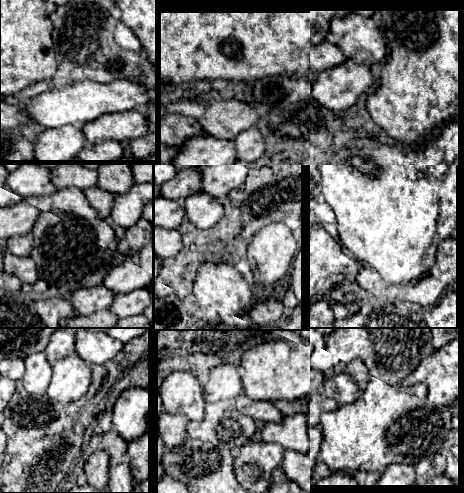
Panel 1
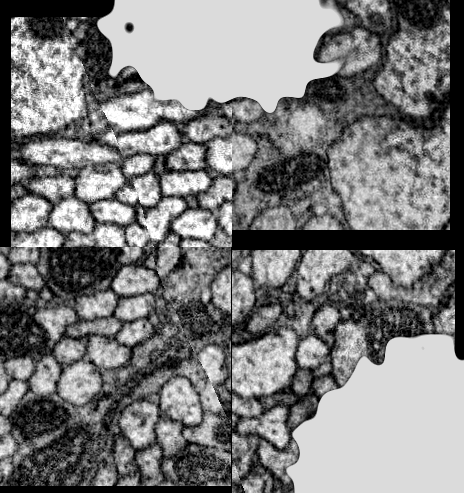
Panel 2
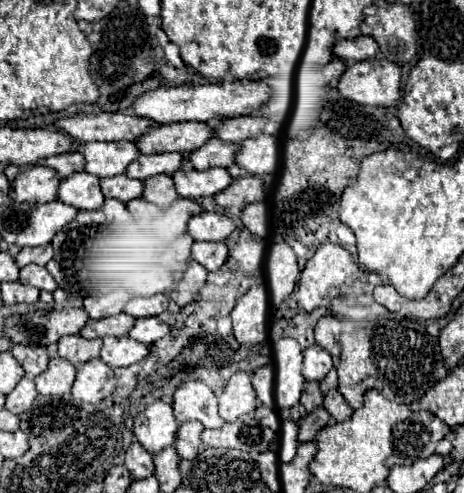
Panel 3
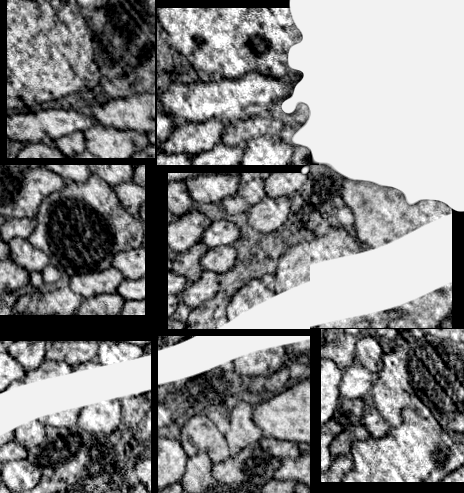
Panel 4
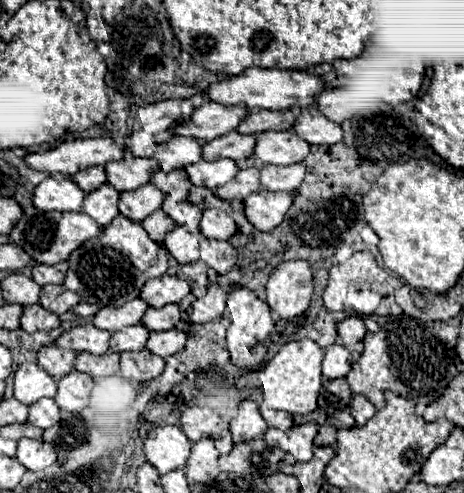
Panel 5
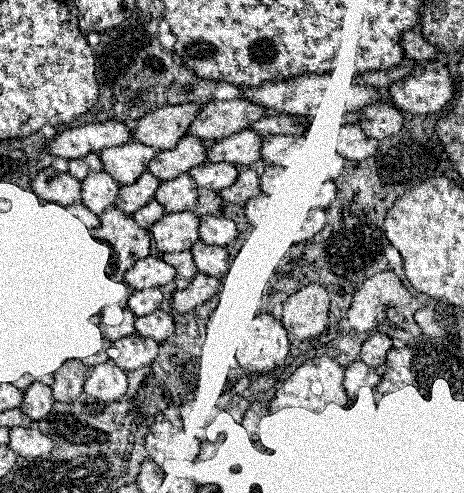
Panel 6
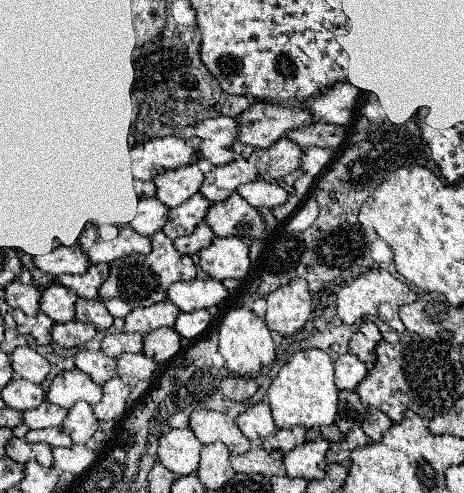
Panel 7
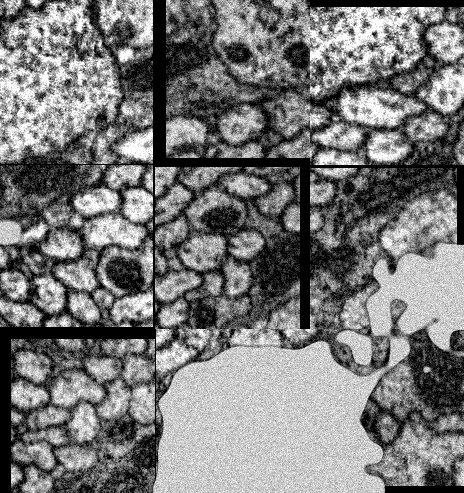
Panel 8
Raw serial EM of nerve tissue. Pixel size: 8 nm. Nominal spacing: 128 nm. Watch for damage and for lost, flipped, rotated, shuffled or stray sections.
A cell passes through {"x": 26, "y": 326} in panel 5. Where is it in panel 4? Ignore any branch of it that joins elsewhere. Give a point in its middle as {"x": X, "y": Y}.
{"x": 8, "y": 276}

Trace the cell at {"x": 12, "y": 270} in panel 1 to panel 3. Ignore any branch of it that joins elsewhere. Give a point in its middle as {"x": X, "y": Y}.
{"x": 35, "y": 275}

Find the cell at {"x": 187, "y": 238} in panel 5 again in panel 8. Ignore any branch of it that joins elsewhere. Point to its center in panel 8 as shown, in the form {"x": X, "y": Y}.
{"x": 200, "y": 253}

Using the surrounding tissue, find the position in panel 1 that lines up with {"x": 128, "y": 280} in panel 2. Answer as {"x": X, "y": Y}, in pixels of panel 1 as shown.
{"x": 132, "y": 278}

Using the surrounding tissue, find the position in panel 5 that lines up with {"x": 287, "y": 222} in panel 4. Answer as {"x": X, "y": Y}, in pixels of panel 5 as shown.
{"x": 275, "y": 223}

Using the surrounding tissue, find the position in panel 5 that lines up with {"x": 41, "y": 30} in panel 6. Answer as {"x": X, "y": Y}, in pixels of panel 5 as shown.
{"x": 57, "y": 44}

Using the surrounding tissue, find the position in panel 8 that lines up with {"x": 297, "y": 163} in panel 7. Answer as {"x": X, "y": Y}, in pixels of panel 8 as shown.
{"x": 305, "y": 152}

